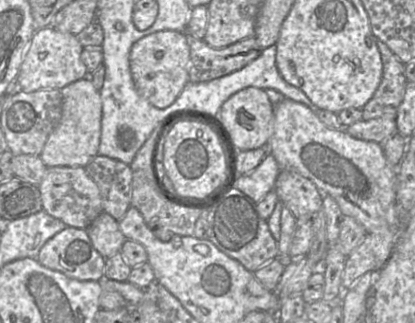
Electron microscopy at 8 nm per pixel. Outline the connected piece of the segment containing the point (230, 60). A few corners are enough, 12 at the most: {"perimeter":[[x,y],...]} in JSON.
{"perimeter":[[188,35],[189,82],[242,69],[262,53],[250,37],[224,48]]}

